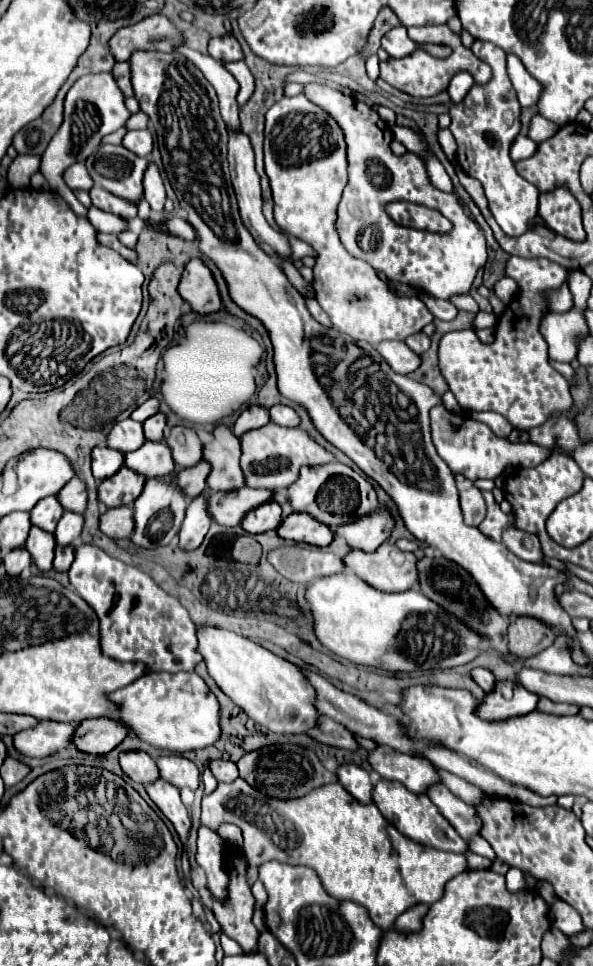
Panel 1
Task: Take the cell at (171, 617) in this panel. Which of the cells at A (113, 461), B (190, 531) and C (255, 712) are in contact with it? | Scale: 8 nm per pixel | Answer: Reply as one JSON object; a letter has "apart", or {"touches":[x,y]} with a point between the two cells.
{"A":"apart","B":"apart","C":{"touches":[197,645]}}

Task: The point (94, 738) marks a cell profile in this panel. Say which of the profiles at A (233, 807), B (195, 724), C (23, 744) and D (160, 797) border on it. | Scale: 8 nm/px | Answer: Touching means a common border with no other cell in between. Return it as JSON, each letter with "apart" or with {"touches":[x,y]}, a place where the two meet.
{"A":"apart","B":{"touches":[121,724]},"C":{"touches":[74,733]},"D":"apart"}

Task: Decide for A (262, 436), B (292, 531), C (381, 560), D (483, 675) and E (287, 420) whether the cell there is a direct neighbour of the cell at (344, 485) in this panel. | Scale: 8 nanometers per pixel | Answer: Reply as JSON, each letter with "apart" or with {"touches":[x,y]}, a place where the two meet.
{"A":{"touches":[309,465]},"B":{"touches":[314,517]},"C":"apart","D":"apart","E":"apart"}

